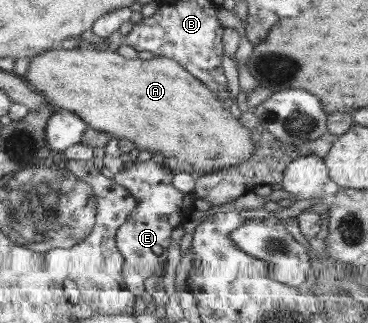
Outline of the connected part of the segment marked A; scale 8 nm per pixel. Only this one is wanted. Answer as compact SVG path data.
M55 46L30 59L23 77L53 110L72 112L80 117L87 128L118 140L126 139L138 151L161 153L163 157L176 157L178 161L190 163L194 171L199 171L201 175L243 162L251 157L251 151L254 150L248 129L240 125L238 119L232 119L212 95L211 89L176 64L176 60L159 56L148 60L123 59L116 52L94 50L92 46L80 49Z

